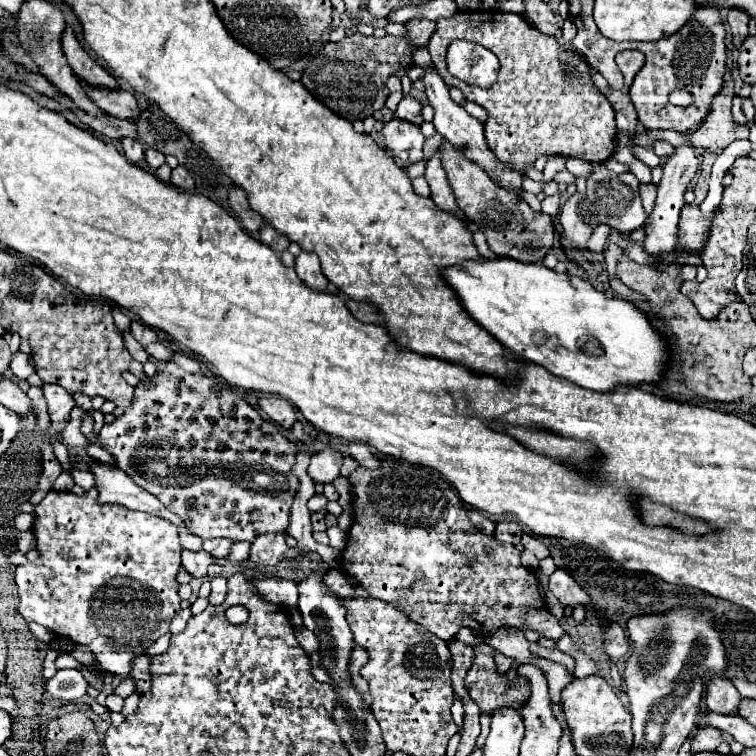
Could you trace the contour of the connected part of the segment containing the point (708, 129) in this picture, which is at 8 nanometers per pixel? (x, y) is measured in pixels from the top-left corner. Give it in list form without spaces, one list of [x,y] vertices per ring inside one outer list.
[[[728,51],[728,71],[726,71],[726,85],[724,89],[720,91],[720,97],[712,103],[712,111],[710,115],[706,117],[706,121],[700,125],[700,129],[696,129],[694,133],[678,133],[671,130],[653,130],[646,131],[644,133],[637,134],[634,137],[634,143],[649,150],[653,149],[653,143],[656,140],[666,140],[674,147],[678,147],[681,144],[691,144],[694,147],[702,147],[706,153],[712,153],[712,155],[718,155],[722,153],[732,141],[736,139],[748,139],[748,127],[746,125],[740,125],[740,123],[734,123],[732,119],[732,113],[730,113],[730,105],[732,105],[732,95],[734,95],[734,83],[732,83],[732,77],[730,77],[730,69],[732,69],[732,55]]]

